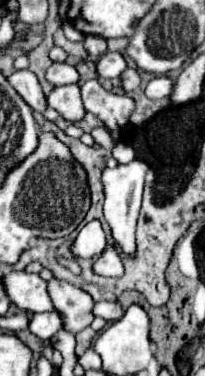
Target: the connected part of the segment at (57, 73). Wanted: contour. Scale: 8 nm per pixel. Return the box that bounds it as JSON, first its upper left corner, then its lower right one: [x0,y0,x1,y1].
[47,63,79,87]

